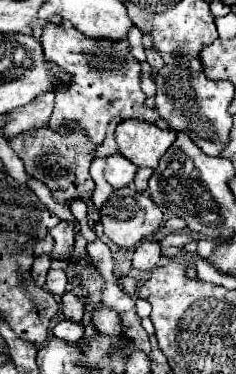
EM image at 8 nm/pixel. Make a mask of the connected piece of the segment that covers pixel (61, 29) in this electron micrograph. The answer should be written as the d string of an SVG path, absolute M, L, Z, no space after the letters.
M62 20L60 24L50 24L42 38L44 54L50 62L56 62L60 68L74 74L72 86L68 90L56 90L56 104L50 118L50 128L66 132L64 126L68 122L80 124L86 134L96 142L102 144L106 138L106 128L112 120L158 120L156 108L144 106L144 92L140 90L140 62L130 54L128 42L100 42L90 40L82 32L78 32L72 22Z

